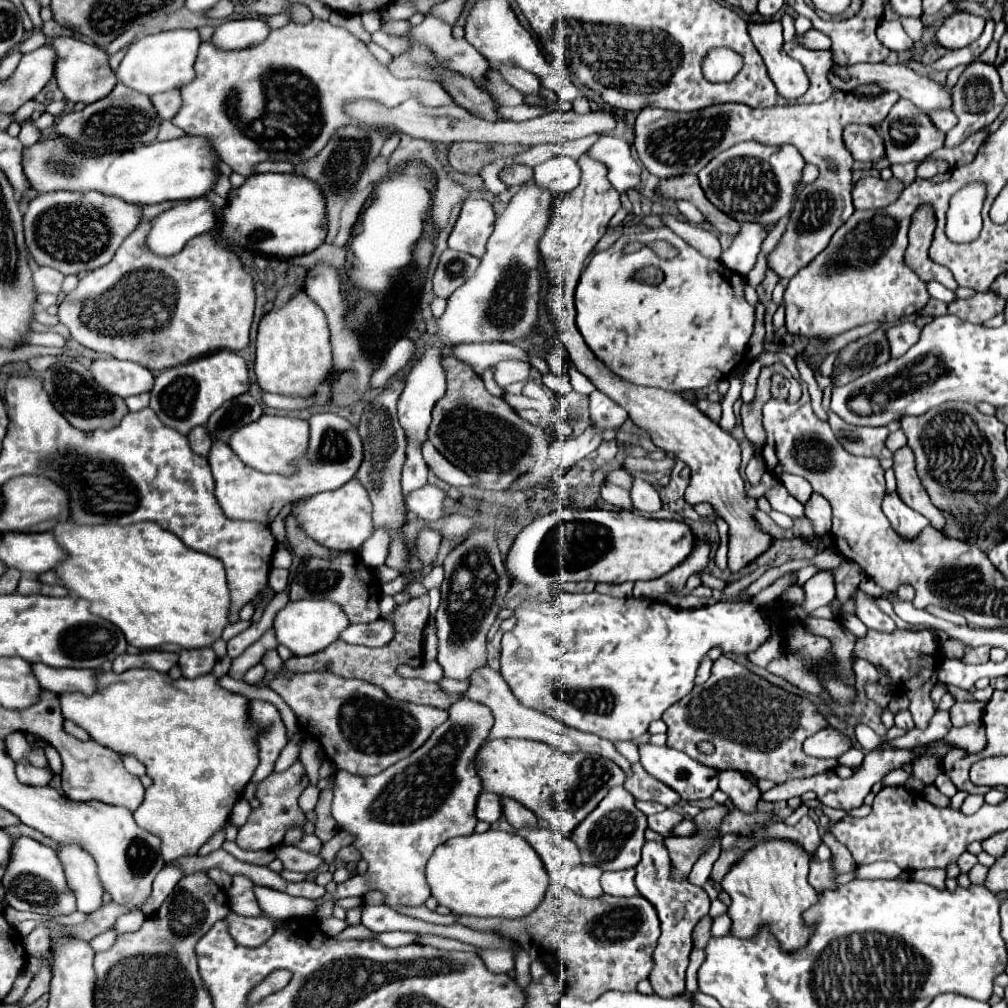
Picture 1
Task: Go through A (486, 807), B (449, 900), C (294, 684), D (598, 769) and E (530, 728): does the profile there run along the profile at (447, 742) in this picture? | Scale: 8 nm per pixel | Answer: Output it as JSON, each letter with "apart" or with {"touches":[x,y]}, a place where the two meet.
{"A":{"touches":[475,806]},"B":{"touches":[432,854]},"C":{"touches":[402,758]},"D":{"touches":[479,779]},"E":{"touches":[490,711]}}

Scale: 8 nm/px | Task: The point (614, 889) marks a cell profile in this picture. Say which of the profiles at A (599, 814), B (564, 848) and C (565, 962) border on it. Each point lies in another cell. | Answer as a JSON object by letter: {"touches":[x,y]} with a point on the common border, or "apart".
{"A":{"touches":[618,870]},"B":"apart","C":{"touches":[621,896]}}

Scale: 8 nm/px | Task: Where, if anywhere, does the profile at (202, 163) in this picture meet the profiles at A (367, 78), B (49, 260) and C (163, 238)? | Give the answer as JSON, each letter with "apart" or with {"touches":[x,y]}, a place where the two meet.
{"A":{"touches":[208,142]},"B":{"touches":[93,190]},"C":{"touches":[189,199]}}

